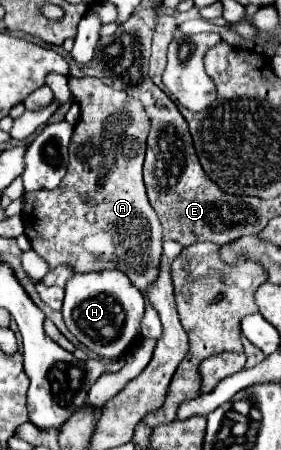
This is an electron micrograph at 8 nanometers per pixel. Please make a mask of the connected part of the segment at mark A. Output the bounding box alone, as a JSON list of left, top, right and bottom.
[22,76,162,292]

